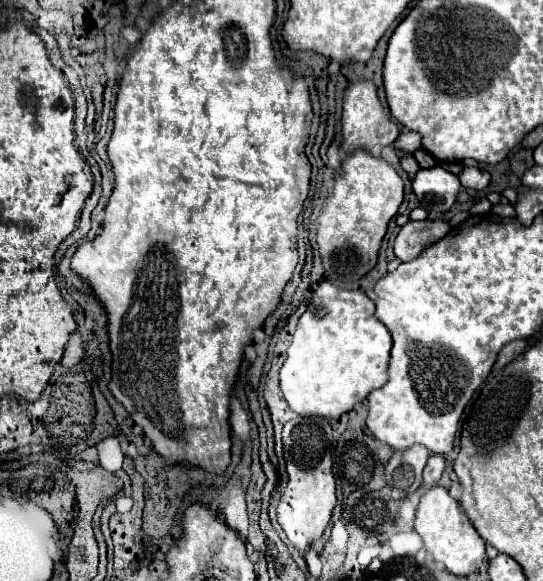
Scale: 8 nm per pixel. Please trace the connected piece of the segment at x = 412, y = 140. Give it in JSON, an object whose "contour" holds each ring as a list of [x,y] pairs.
{"contour":[[[413,131],[401,133],[393,147],[395,147],[395,149],[401,149],[401,151],[405,151],[405,153],[415,153],[417,149],[421,149],[421,135],[419,135],[419,133],[413,133]]]}

